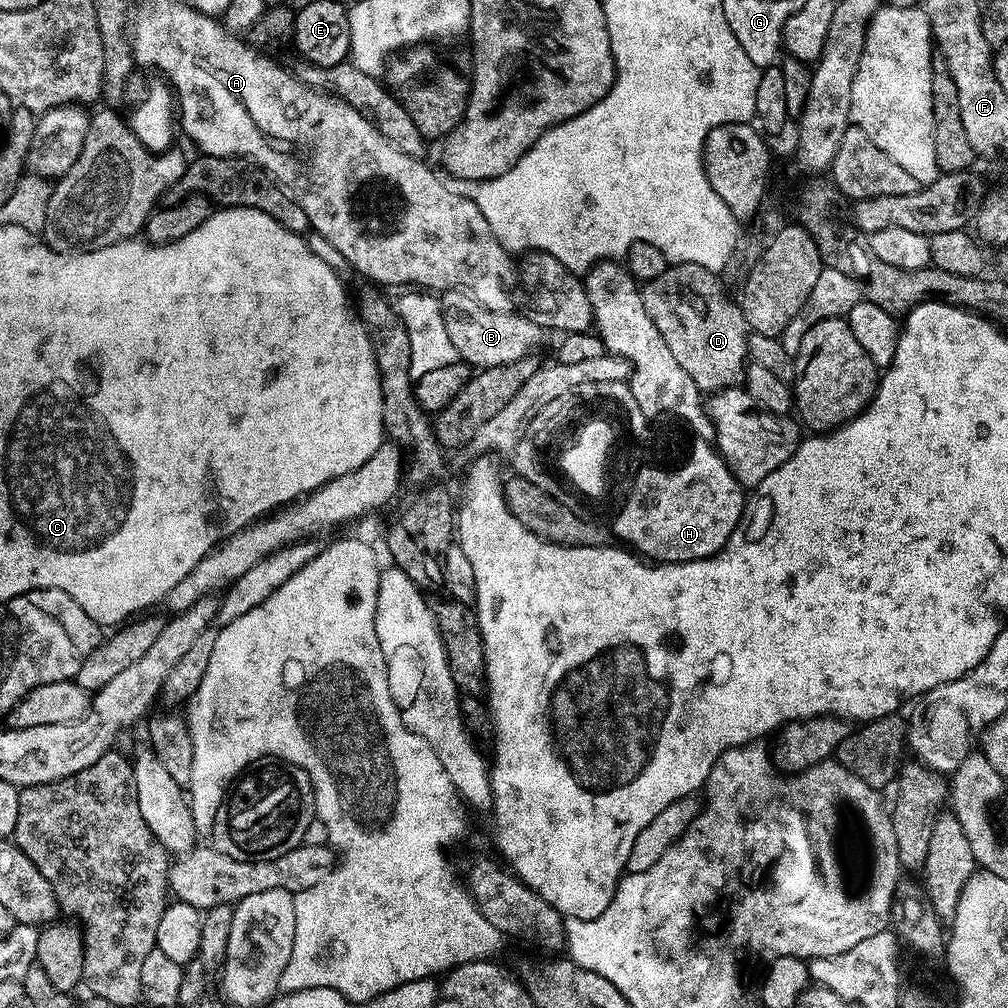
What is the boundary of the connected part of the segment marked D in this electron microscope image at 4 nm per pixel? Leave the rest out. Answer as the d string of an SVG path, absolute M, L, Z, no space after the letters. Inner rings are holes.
M673 264L658 278L647 281L643 285L640 297L646 306L646 314L658 326L658 334L670 346L670 354L674 354L674 362L690 374L693 384L704 394L715 394L721 388L730 388L743 381L748 359L748 338L750 329L742 314L739 303L724 293L724 284L715 272L693 264Z

